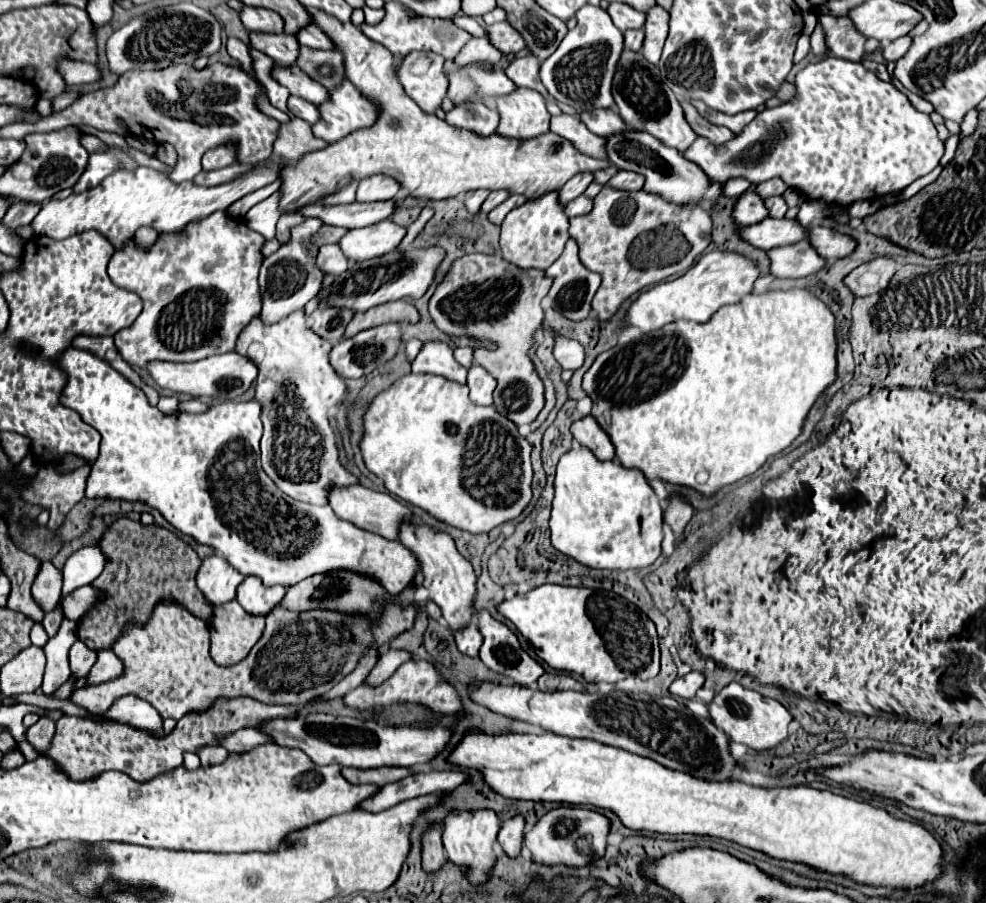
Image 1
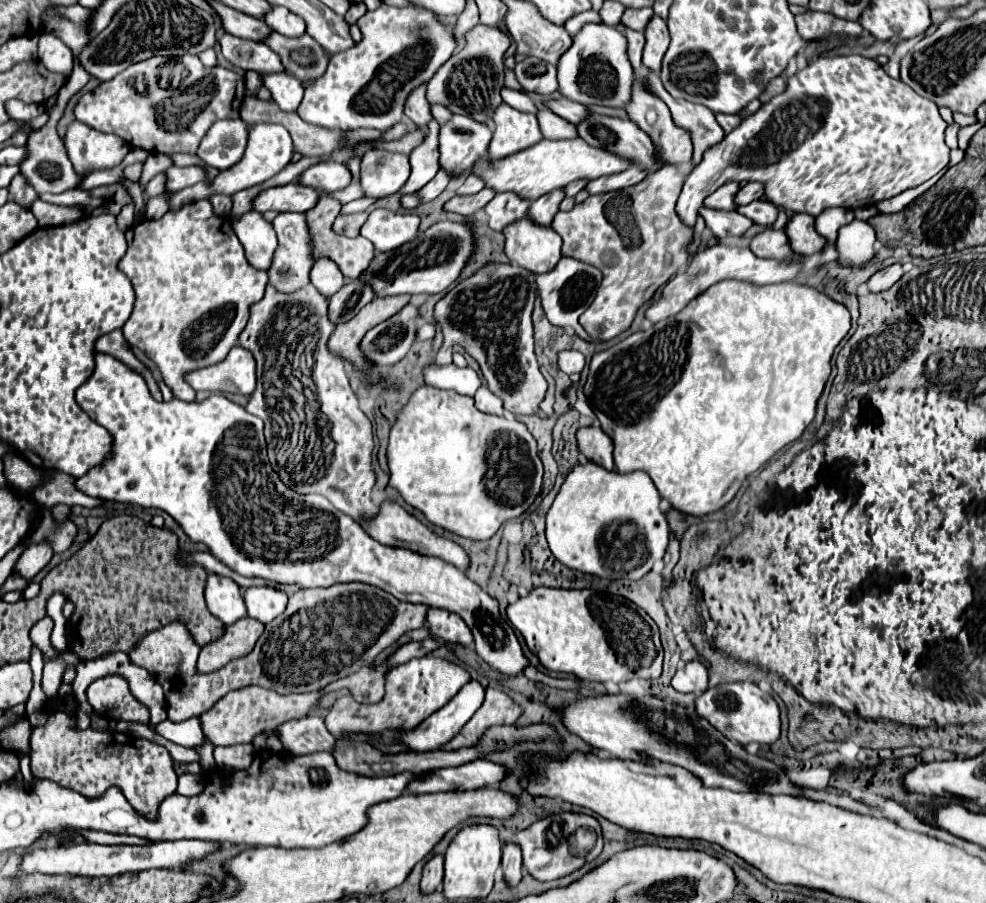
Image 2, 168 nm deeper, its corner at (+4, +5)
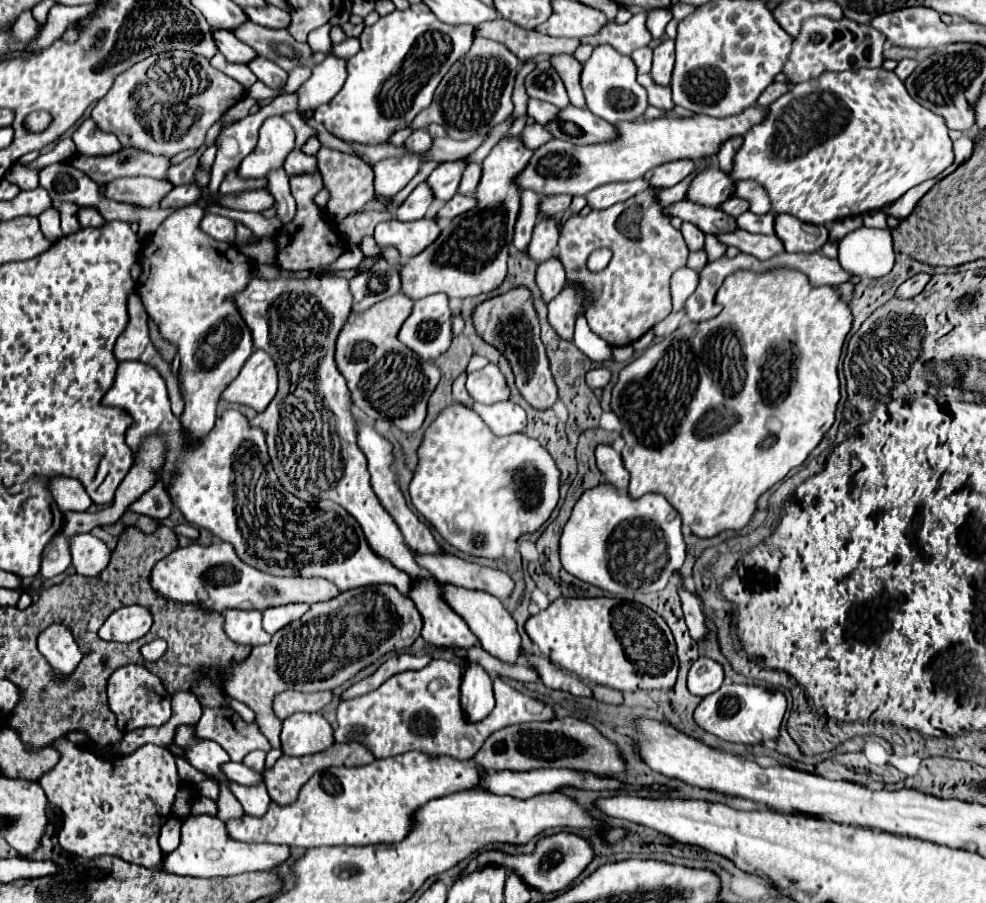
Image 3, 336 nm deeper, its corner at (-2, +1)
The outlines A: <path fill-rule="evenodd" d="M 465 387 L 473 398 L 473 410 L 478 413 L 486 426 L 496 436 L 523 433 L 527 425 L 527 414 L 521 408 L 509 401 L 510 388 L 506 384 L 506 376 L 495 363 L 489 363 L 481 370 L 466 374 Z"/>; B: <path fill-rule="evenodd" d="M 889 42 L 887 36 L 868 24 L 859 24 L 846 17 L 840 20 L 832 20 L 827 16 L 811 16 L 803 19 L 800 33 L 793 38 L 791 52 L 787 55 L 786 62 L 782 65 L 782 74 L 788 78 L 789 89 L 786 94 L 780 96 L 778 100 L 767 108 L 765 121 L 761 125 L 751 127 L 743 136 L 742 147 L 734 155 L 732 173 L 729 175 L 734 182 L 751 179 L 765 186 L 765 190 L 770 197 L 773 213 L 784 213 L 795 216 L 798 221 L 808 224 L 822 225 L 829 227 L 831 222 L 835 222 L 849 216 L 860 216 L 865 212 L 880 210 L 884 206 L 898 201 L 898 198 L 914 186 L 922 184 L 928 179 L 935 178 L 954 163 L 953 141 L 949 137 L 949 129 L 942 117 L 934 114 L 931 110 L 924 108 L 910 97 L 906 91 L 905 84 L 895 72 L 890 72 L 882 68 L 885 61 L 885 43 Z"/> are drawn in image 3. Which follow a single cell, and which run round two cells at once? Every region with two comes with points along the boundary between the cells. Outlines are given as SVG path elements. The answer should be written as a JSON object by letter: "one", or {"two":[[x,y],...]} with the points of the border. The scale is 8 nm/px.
{"A":{"two":[[508,401],[497,401],[491,404],[473,403]]},"B":{"two":[[881,67],[823,72],[817,77],[790,86]]}}

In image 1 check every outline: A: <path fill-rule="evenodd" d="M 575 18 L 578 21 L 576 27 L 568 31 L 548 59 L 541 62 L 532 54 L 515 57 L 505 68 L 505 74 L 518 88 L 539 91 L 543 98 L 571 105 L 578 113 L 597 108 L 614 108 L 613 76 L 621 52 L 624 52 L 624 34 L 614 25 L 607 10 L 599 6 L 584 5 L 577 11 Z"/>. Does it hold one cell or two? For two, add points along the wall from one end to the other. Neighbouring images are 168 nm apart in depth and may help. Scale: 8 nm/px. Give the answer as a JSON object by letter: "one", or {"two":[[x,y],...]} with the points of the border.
{"A":{"two":[[541,62],[538,74],[550,98]]}}

